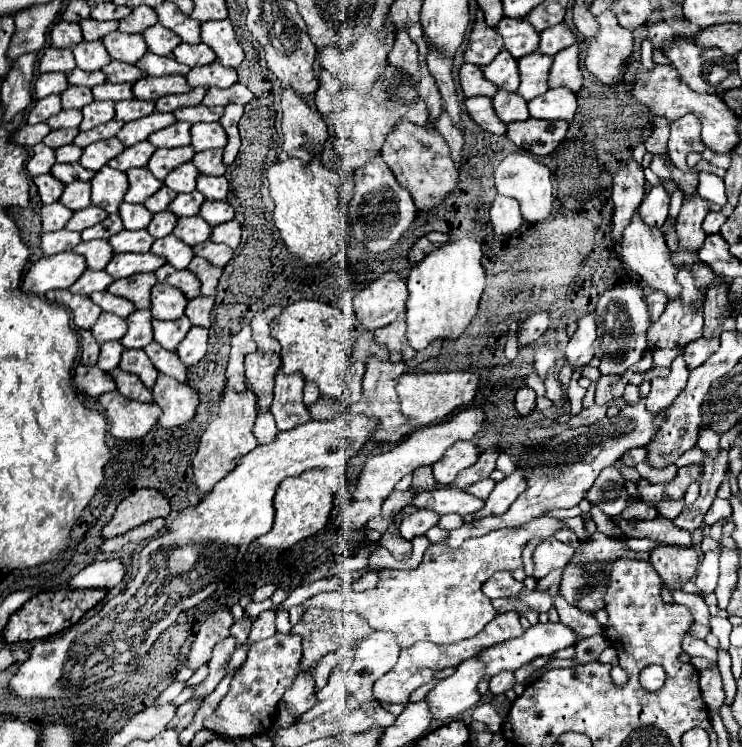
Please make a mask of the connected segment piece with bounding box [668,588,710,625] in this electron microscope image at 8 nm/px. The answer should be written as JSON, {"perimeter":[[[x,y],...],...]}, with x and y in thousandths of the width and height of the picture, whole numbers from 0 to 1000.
{"perimeter":[[[903,790],[910,807],[927,811],[935,833],[956,837],[956,815],[946,799],[934,795],[923,795],[919,790]]]}

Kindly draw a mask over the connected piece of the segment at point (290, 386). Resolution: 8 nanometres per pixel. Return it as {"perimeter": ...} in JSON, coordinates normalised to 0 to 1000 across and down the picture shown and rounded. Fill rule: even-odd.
{"perimeter":[[[380,495],[375,498],[369,538],[364,546],[375,576],[394,576],[418,562],[418,552],[407,538],[407,522],[410,522],[407,503],[402,501],[385,503]]]}

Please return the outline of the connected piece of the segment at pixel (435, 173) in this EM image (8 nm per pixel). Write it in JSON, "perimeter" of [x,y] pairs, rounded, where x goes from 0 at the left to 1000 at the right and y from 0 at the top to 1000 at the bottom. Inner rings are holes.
{"perimeter":[[[542,161],[523,179],[515,198],[515,212],[534,236],[536,246],[553,257],[563,281],[590,278],[604,260],[617,254],[620,233],[606,212],[606,198],[601,198],[596,182],[588,174],[580,177],[571,169],[558,169],[550,161]]]}

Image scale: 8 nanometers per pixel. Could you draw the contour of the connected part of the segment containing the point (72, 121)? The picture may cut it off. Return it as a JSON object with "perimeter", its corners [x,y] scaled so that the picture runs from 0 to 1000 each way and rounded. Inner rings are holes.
{"perimeter":[[[84,147],[81,153],[75,153],[75,155],[62,161],[62,166],[70,174],[78,174],[78,171],[105,171],[108,163],[111,163],[111,150],[108,147]]]}

